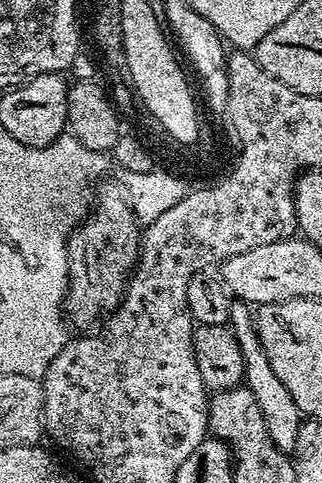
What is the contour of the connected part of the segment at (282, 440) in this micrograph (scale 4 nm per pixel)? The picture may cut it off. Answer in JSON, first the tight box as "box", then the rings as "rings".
{"box":[228,300,303,452],"rings":[[[237,300],[232,303],[234,306],[229,310],[228,325],[231,327],[234,336],[239,340],[239,348],[242,350],[243,364],[245,365],[244,385],[255,396],[259,404],[259,412],[263,412],[263,420],[267,424],[267,432],[271,440],[286,452],[296,451],[297,433],[303,421],[301,409],[291,400],[291,392],[283,385],[283,380],[271,372],[271,364],[261,348],[261,342],[257,338],[257,327],[254,315],[246,303]]]}

